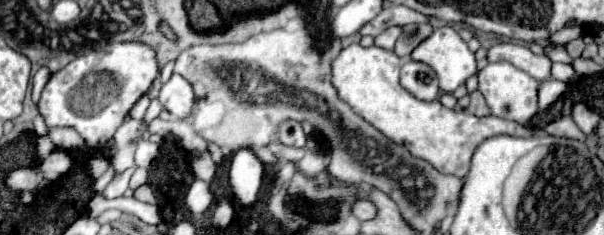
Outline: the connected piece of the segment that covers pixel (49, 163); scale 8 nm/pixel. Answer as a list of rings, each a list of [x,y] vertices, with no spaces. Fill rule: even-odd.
[[[54,151],[54,153],[42,163],[40,169],[42,169],[42,173],[44,173],[46,179],[58,181],[58,179],[62,179],[62,177],[70,171],[70,167],[72,167],[70,155],[68,155],[66,151]]]

